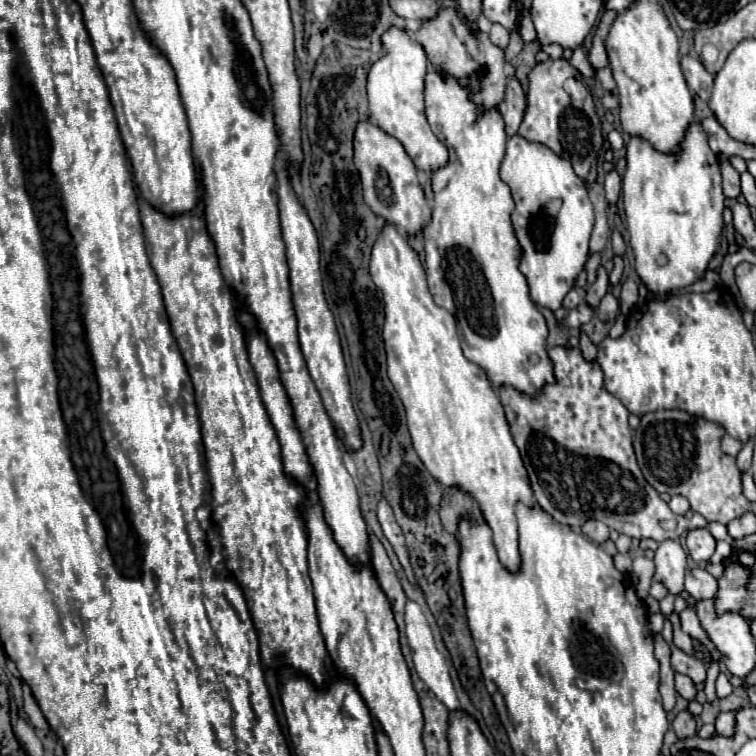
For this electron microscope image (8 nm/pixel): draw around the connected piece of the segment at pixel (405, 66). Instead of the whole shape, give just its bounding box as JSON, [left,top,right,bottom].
[367,27,447,173]

